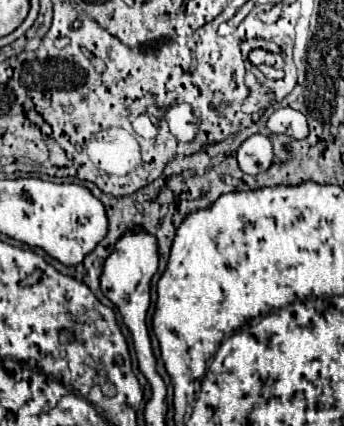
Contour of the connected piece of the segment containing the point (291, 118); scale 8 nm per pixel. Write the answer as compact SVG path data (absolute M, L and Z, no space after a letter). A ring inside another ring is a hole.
M279 108L275 110L267 120L269 132L285 132L293 138L305 138L307 136L307 120L303 114L299 114L293 108Z

